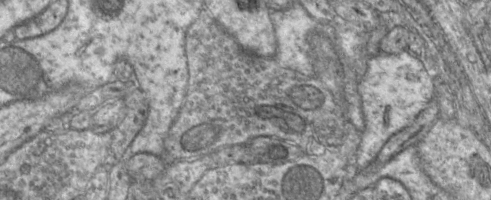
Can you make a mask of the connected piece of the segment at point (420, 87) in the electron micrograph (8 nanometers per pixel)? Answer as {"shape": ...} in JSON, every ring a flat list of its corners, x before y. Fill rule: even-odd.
{"shape":[[407,49,398,54,378,53,367,60,367,71,357,91,361,100,365,129,353,162,359,170,372,163,389,138,411,125,435,97,431,70]]}

